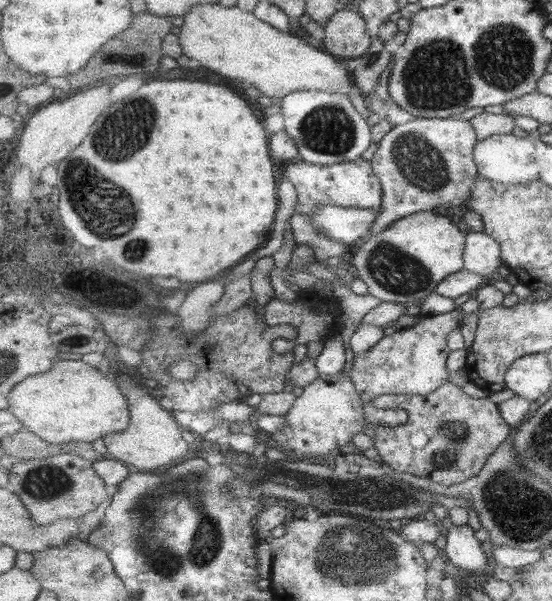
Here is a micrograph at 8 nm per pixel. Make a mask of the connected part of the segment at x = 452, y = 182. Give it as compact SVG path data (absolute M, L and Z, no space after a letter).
M418 117L408 123L393 126L380 141L380 146L372 159L375 174L383 183L384 205L368 236L355 243L354 249L363 244L364 240L368 240L369 236L388 229L392 222L400 218L418 212L432 212L436 207L467 205L479 176L479 168L475 162L475 147L479 142L479 135L472 122L459 117L446 119Z

